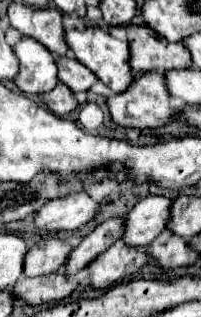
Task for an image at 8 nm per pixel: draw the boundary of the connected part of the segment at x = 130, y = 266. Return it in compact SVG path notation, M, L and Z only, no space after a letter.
M119 240L91 262L89 272L91 272L93 288L109 288L121 278L135 274L147 262L149 262L149 254L143 248L127 246L125 242Z

